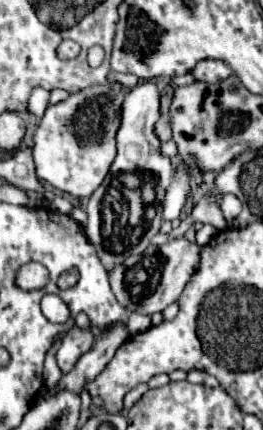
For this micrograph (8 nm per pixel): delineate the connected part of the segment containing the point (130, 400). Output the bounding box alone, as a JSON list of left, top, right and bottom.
[125,384,149,410]

